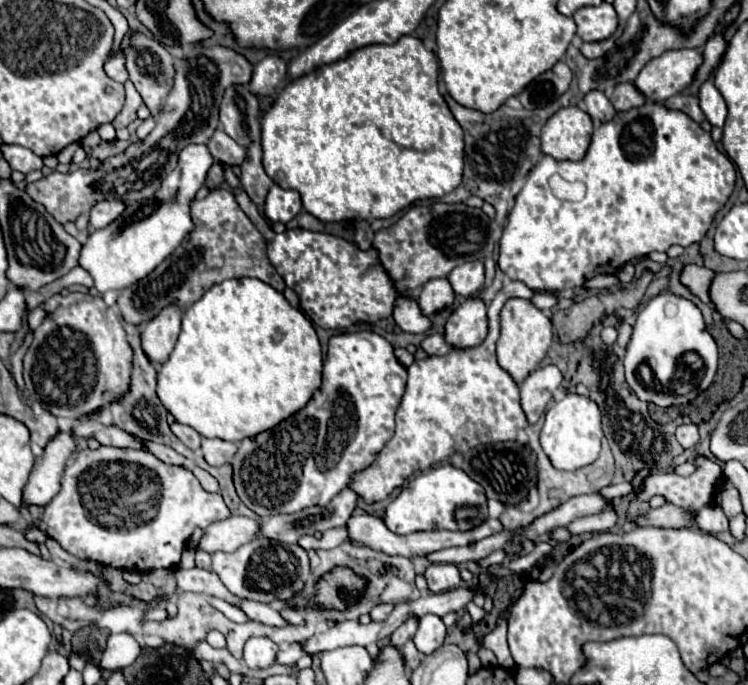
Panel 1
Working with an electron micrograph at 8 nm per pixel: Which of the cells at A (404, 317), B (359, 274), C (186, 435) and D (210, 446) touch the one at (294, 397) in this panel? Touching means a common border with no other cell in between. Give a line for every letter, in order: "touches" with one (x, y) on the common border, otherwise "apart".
A: apart
B: touches (306, 316)
C: touches (191, 427)
D: touches (229, 440)

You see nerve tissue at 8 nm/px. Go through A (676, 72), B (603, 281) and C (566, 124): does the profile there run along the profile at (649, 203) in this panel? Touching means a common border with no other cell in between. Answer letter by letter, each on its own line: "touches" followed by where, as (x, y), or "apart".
A: touches (654, 101)
B: touches (596, 275)
C: touches (573, 160)

